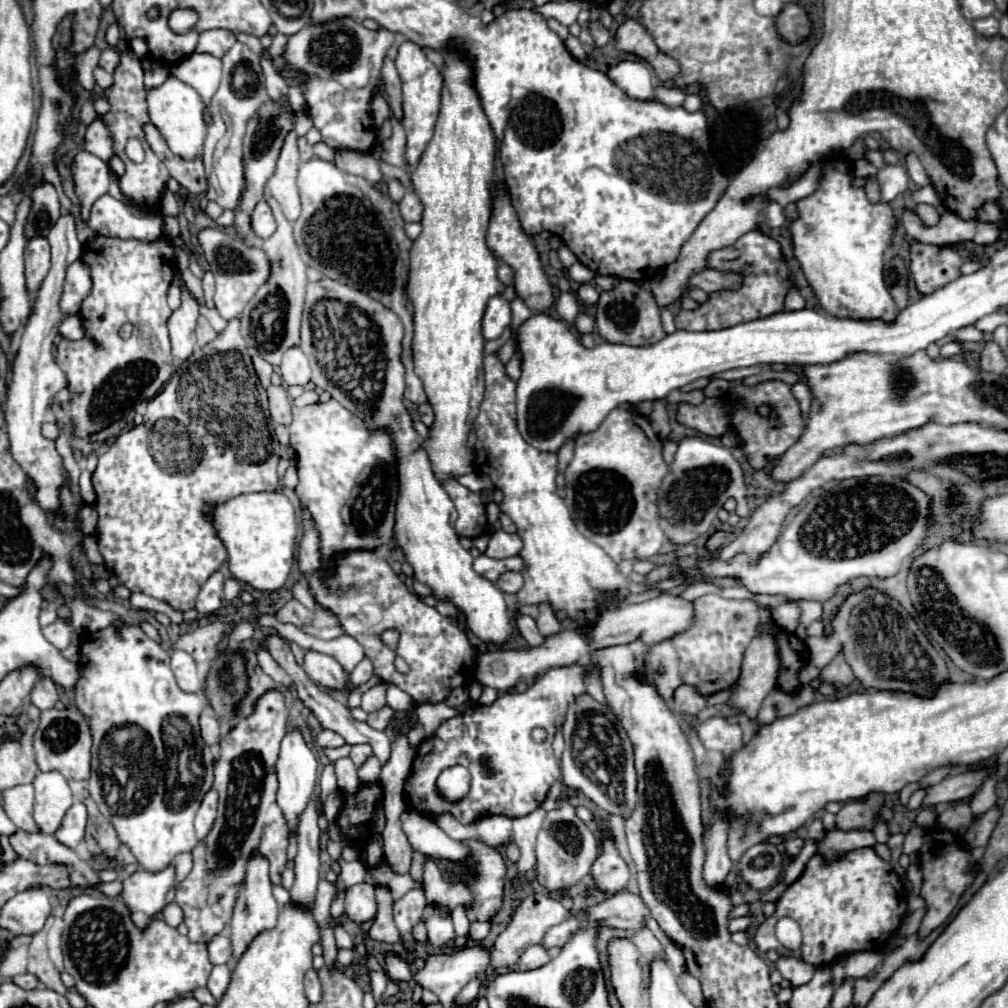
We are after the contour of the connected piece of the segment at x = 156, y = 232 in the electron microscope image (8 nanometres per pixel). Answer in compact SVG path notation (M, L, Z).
M109 193L101 195L91 209L89 227L105 237L119 239L143 239L153 241L161 235L161 219L159 215L135 217L125 203L111 197Z

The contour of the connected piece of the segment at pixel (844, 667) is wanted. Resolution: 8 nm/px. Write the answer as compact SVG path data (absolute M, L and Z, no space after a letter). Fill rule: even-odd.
M839 653L827 667L821 669L821 681L827 681L827 683L833 683L835 687L845 687L849 683L853 683L855 675L851 671L851 667L847 665L843 653Z

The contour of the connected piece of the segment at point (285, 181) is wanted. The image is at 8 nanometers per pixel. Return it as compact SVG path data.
M291 131L281 149L277 171L267 183L267 195L279 203L283 215L289 221L295 221L301 215L301 199L299 199L299 189L297 189L299 165L301 161L299 161L299 151L297 151L297 135Z

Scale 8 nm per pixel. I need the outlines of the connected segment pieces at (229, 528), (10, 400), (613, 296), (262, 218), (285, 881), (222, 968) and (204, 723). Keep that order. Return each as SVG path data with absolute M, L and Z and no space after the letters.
M247 493L225 503L209 503L205 515L211 517L215 533L229 555L229 571L237 581L259 591L277 591L283 587L293 567L297 537L297 513L283 493Z
M73 213L61 215L59 221L49 231L47 239L51 245L51 269L35 295L33 313L23 331L21 347L13 365L13 381L7 389L5 423L7 423L7 435L13 459L37 485L37 503L41 505L43 511L55 511L59 507L59 489L63 485L63 461L55 451L55 443L41 435L41 425L45 421L53 395L57 395L61 389L67 387L67 377L53 359L53 339L57 335L59 323L67 317L59 311L59 297L61 297L65 271L81 255L81 243L75 231L75 215Z
M621 281L611 291L601 293L597 303L597 329L607 341L623 345L651 345L665 337L659 319L659 305L653 293L635 285L633 281Z
M261 201L261 203L255 207L253 217L251 217L251 225L253 225L255 235L259 235L259 237L263 237L263 239L275 233L277 223L275 223L275 217L273 217L271 207L269 207L265 201Z
M287 861L283 875L281 875L281 885L289 891L293 887L293 881L295 881L295 865L293 865L293 861Z
M217 965L213 967L211 971L211 977L209 977L209 983L207 983L207 989L211 991L211 995L221 1001L227 987L229 987L229 981L231 981L231 967L229 965Z
M203 713L199 721L201 721L201 737L203 737L203 741L209 747L217 745L219 739L221 739L221 723L213 715L209 715L209 713Z

